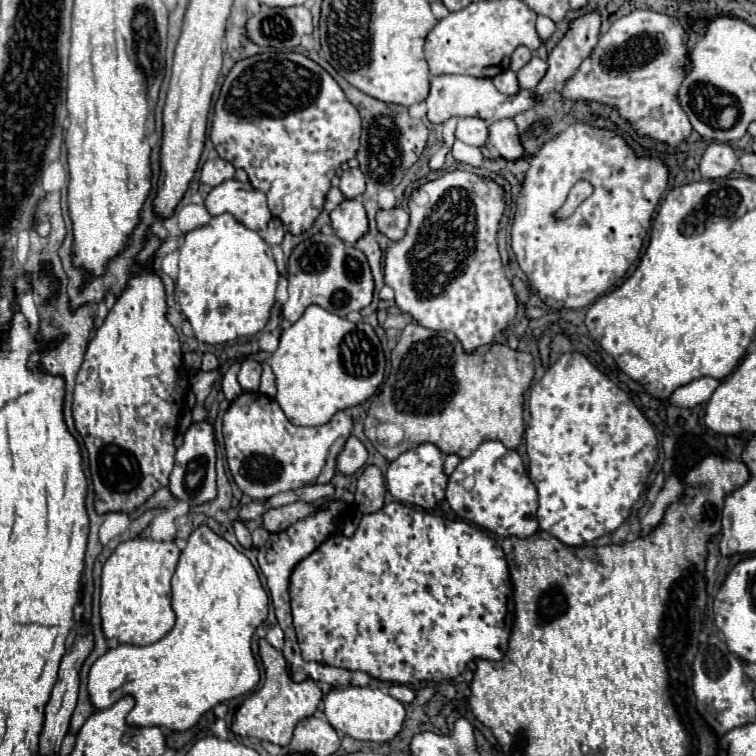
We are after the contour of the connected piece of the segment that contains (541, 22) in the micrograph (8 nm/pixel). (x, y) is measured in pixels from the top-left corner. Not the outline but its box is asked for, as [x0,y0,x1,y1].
[536,15,556,40]

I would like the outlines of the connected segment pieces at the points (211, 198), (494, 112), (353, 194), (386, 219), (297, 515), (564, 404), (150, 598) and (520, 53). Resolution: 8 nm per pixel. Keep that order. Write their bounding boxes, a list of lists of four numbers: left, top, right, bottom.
[[205,180,271,230],[427,76,535,124],[339,168,365,198],[377,208,409,240],[263,502,317,532],[525,352,657,546],[101,538,179,644],[511,46,531,72]]

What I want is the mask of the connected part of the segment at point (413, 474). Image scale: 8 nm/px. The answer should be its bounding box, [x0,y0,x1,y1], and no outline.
[387,444,447,508]

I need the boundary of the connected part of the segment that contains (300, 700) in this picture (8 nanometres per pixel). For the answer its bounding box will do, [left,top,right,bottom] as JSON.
[231,640,323,746]

